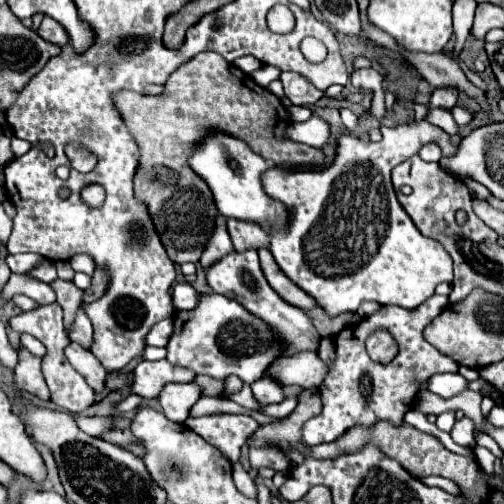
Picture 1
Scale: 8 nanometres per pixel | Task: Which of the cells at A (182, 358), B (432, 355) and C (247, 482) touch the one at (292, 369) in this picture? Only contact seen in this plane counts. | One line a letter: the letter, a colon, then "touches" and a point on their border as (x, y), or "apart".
A: touches (275, 361)
B: touches (324, 377)
C: apart

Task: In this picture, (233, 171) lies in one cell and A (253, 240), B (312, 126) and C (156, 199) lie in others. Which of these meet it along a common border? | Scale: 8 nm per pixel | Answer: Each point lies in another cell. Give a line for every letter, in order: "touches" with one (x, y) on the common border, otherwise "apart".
A: touches (250, 221)
B: apart
C: touches (202, 178)

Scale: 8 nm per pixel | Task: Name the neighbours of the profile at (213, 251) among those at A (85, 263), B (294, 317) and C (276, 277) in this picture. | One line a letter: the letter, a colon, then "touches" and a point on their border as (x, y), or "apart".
A: apart
B: touches (219, 259)
C: apart

